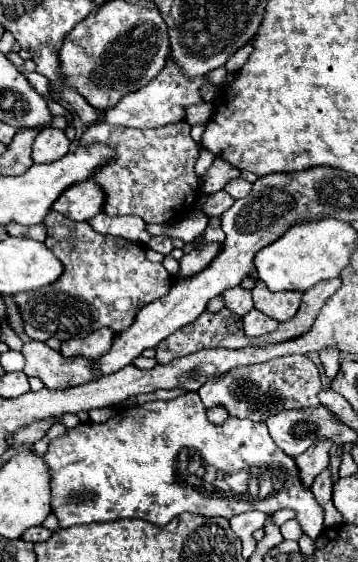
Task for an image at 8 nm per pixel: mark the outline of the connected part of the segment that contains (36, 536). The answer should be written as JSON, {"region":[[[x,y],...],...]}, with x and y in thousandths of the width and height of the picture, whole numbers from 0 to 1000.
{"region":[[[120,934],[87,938],[87,941],[75,941],[75,948],[64,948],[64,959],[70,959],[70,963],[92,963],[92,966],[131,963],[137,956],[142,956],[142,945],[137,945],[137,941],[126,941]]]}

